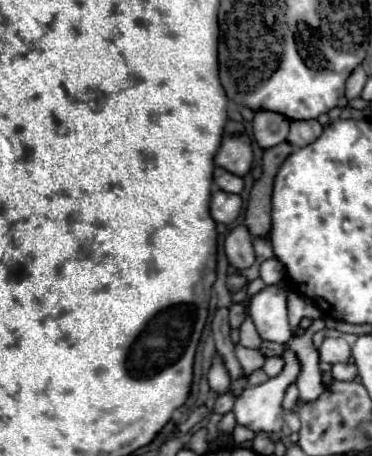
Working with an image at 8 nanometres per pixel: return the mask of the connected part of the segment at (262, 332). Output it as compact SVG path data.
M277 284L277 286L267 286L265 290L253 296L249 314L255 322L255 328L261 340L287 342L287 338L291 338L291 328L287 322L285 292L287 292L287 286Z

